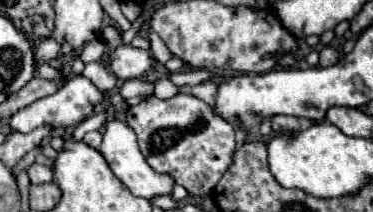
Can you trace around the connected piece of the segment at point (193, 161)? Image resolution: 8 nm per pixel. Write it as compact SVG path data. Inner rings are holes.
M176 93L170 99L150 95L126 111L126 123L134 129L148 165L158 173L172 175L190 195L210 195L220 177L232 165L236 125L228 123L224 117L214 113L208 103L194 95Z

